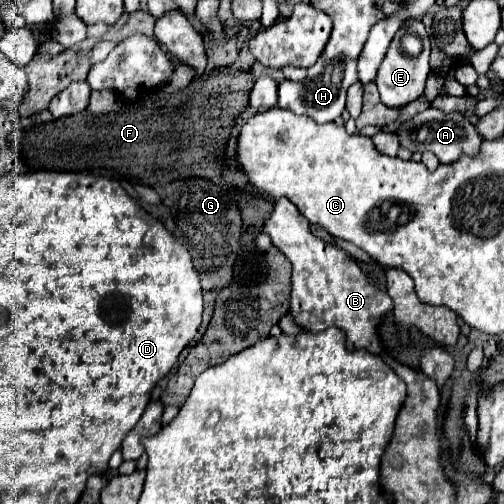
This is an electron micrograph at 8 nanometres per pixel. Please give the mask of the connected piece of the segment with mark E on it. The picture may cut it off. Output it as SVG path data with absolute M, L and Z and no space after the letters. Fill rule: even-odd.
M412 22L412 24L404 26L402 30L398 30L398 34L394 36L394 40L388 46L388 52L386 52L384 60L382 60L380 70L378 70L378 76L376 76L376 86L378 86L380 100L382 100L384 106L388 106L388 108L402 108L402 106L418 100L424 94L426 78L428 78L428 72L430 72L428 56L430 56L430 40L428 40L428 34L426 34L422 22ZM404 34L416 34L422 40L422 52L420 52L420 56L412 58L412 56L408 56L408 54L402 52L400 38Z

